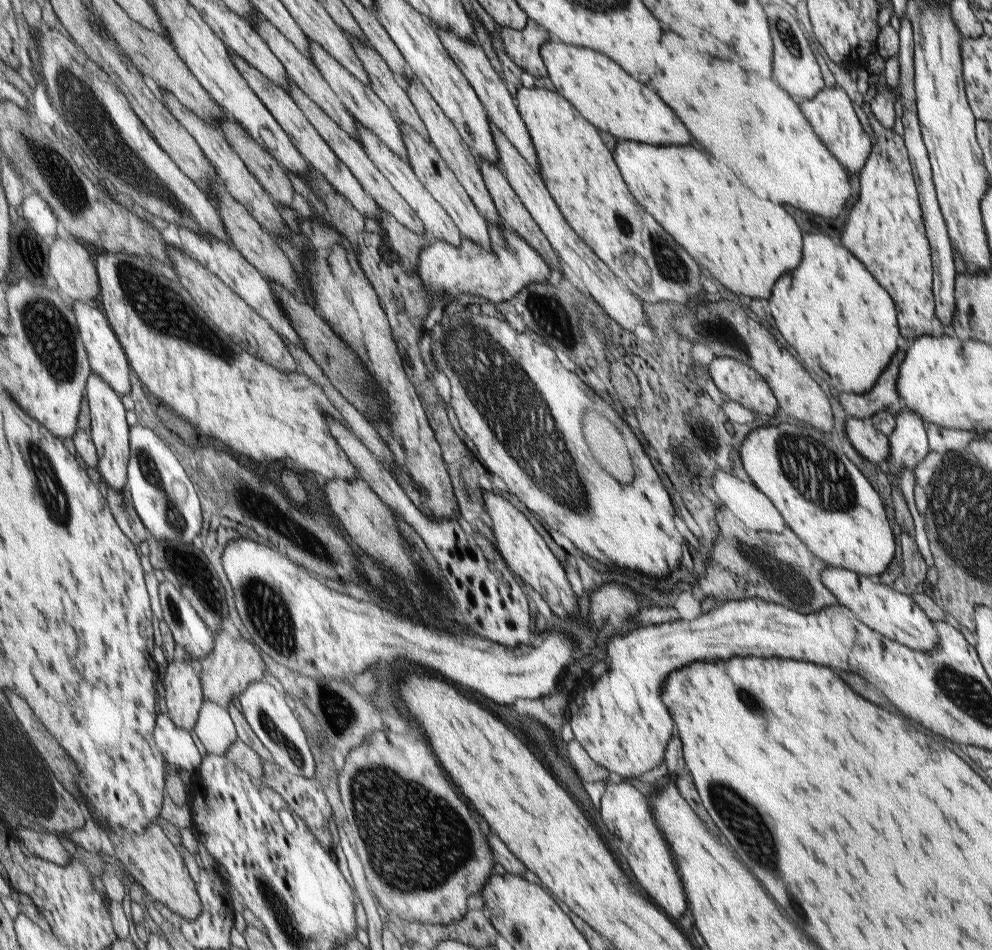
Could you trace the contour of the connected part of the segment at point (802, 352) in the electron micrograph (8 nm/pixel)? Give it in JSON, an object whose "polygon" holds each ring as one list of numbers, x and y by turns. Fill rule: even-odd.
{"polygon":[[804,234,804,252,803,263,792,272,787,272,780,276,772,286,770,298,768,298,768,306,774,318,780,334,784,340,788,342,788,346,796,352,796,356,800,358,800,362,808,371,811,370,827,380,830,388,838,390,840,393,851,393,855,395,863,395,867,393,883,373,883,370,890,364,892,357,901,347,902,336,899,331,899,322,897,321,897,310,892,297,878,284,878,281,865,269,865,266,846,248,843,244,836,244,832,238,824,236,824,234]]}

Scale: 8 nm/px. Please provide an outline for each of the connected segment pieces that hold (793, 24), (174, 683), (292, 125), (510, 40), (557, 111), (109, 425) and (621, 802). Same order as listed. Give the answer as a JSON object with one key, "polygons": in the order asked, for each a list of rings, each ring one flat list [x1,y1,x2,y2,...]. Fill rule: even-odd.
{"polygons":[[[770,1,766,10,768,20,772,22,772,40,776,44,776,80,796,96,796,100,812,100,820,91,824,90,824,78,820,74,820,66,816,62,816,56,796,20,796,16,788,10,782,8,780,4]],[[171,662,165,676,167,702,171,719,183,729,194,732,205,705,202,676,187,662]],[[231,51,232,58,234,58,234,64,236,68,246,78,246,82,253,86,258,98,267,104,267,107,275,114,278,122,282,124,282,128,288,132,288,136,292,138,292,142,297,144,304,159,309,162,310,165,314,165,316,170,320,171,327,180,330,181,339,193,345,194,354,204,356,208,360,209,360,212,364,216,374,217,380,219,382,212,380,212,379,206,376,201,362,188,360,179,355,175,353,170,341,159,339,153,337,153,331,144,320,134,320,131,316,128,316,125,308,118,308,115,300,108,300,105,296,102,287,89,283,86,276,84,269,76,266,76,255,65,250,64,245,56]],[[529,20,523,31,501,28,501,39,506,54,535,79,547,76,547,68,540,51,542,45,549,41,548,38,549,34,532,20]],[[520,86,516,92,516,98,519,112,524,112,524,120,528,120,528,128,532,128,531,139,536,140,536,148,540,148,539,175,542,177,546,188,552,195,554,202,558,205,565,221,571,226,571,229,592,249,592,252,596,254,598,258,602,259,602,262,604,262,604,264,606,264,606,266,616,275,619,283,623,287,629,288,629,291,639,300,648,302,676,302,676,304,684,304,684,302,688,302,688,298,700,294,702,286,700,286,700,268,698,268,698,264,692,260,692,256,688,254,687,250,678,243,677,240,674,240,670,234,666,234,666,230,660,226,660,223,634,198,634,196,632,196,632,193,628,190,626,184,624,184,624,180,622,180,619,168,616,168,616,161,612,158,612,154,608,152,608,148,604,146,604,142,602,142,602,138,600,138,600,134,598,134,595,125,586,120,583,114,571,103,571,101,564,98,562,94,557,93,556,91,552,92,547,89,536,87,527,89],[634,254,642,256,644,262,648,264,648,268,652,270,652,288,650,288,650,290,640,290,640,288,632,282,632,278,628,276,628,272,626,272,626,276,624,276,624,264,628,264,628,262,632,260]],[[93,370,93,375,89,380,87,396,91,402,93,414,93,432,96,446,99,450,99,469,106,479,117,491,124,493,129,487,129,468,131,467,132,445,131,427,128,424,128,410,122,402,119,392,108,384,98,373]],[[608,782,605,785,600,806,600,816,612,834,618,852,626,858,630,870,636,876,636,882,656,900,664,912,672,912,672,916,682,918,686,912,686,896,684,887,672,858,668,843,658,830,655,818,650,814,650,806,641,792,630,784]]]}

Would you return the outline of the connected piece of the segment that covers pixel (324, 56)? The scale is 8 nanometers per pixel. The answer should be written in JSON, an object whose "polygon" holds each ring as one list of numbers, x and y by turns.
{"polygon":[[312,41,311,51,316,66,323,72,326,80,335,88,342,97,344,104,353,112,360,125,371,129,380,141,388,145,403,161,408,162,407,150,402,140,398,120,393,116,391,110,376,96,370,85,364,84,355,74,352,74,335,56,332,56,320,43]]}

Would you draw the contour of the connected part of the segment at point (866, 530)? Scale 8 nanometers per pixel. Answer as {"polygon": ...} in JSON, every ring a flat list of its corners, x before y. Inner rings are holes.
{"polygon":[[803,423,802,426,798,424,780,424,780,426,768,426,768,428,757,428,751,431,744,444,742,444,742,462,744,468,747,468,748,479,754,483,767,497,770,502,778,509,778,512,782,515,784,522,788,527,800,537,800,540,813,552,820,560,824,560,829,567,836,567,841,569,848,569,854,571,860,575,866,574,870,577,870,574,876,574,876,577,870,577,872,579,880,579,880,574,888,568,888,564,892,562,894,558,894,536,892,536,892,530,890,530,890,524,886,520,886,512,884,512,884,506,882,506,882,500,878,498,878,494,870,488,870,484,866,482,866,478,860,474,860,470,844,456,842,448,834,444,832,436,830,434,824,434,816,428,812,428,812,425]]}

